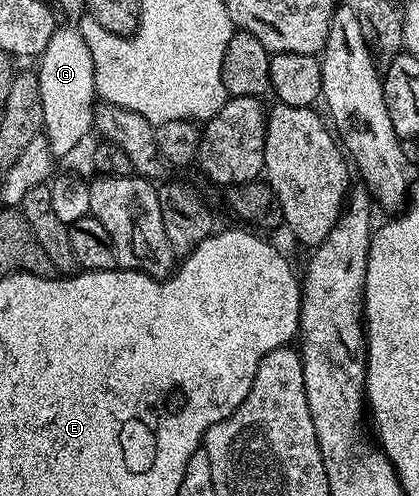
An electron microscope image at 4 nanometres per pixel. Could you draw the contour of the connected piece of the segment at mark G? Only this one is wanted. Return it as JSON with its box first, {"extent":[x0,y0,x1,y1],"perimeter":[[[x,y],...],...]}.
{"extent":[36,26,97,158],"perimeter":[[[59,26],[53,32],[51,41],[38,57],[37,63],[39,66],[37,66],[36,74],[40,100],[43,102],[43,122],[45,123],[43,135],[45,141],[49,143],[49,149],[53,152],[54,157],[61,158],[68,152],[75,151],[84,142],[85,135],[94,131],[94,104],[97,95],[94,90],[94,63],[91,59],[91,50],[88,49],[80,29]]]}

